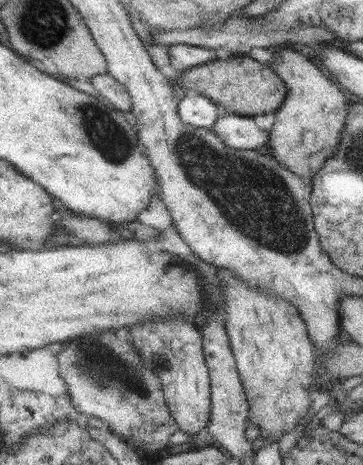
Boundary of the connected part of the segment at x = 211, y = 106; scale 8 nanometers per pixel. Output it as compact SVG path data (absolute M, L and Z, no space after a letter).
M189 93L177 104L178 118L191 127L209 129L213 120L226 112L220 105L210 102L205 96Z

